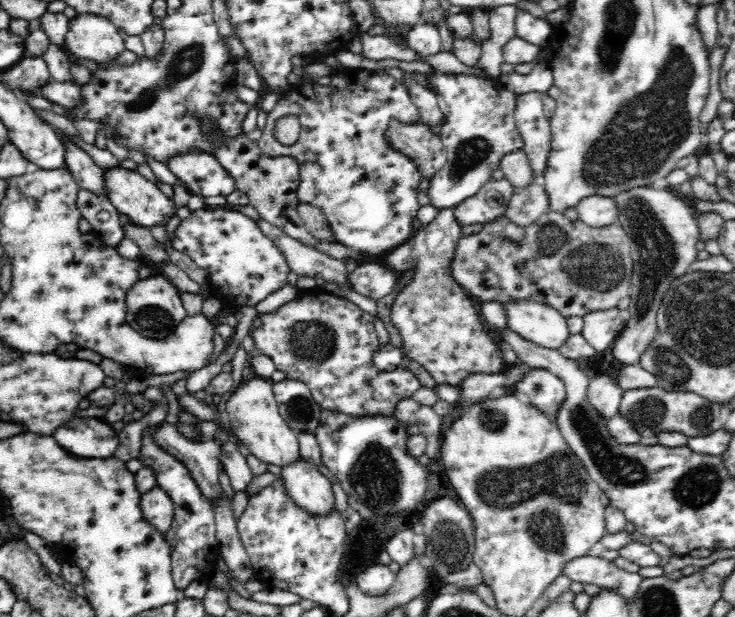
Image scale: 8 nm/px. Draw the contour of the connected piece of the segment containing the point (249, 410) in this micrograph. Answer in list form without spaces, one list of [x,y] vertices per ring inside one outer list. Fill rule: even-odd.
[[[254,376],[245,381],[243,386],[231,392],[232,395],[226,402],[226,411],[230,417],[230,425],[236,441],[246,446],[250,453],[262,463],[274,464],[282,469],[301,458],[299,436],[292,432],[283,420],[283,416],[279,414],[272,386],[270,379]]]

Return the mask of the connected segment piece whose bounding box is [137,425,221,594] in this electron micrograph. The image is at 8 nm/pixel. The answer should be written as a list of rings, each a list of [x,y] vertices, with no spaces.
[[[146,426],[142,432],[142,446],[137,459],[143,467],[152,469],[152,473],[156,475],[157,486],[171,498],[174,516],[171,528],[165,536],[166,543],[170,547],[174,584],[183,594],[183,590],[193,580],[208,581],[212,577],[217,563],[220,563],[217,556],[221,554],[221,548],[216,539],[217,529],[213,505],[203,495],[197,482],[192,479],[188,468],[156,443],[153,433],[159,430],[159,426]]]

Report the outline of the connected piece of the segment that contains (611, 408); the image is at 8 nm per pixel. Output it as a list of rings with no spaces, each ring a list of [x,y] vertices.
[[[600,374],[589,380],[588,403],[598,410],[606,421],[612,419],[620,410],[624,391],[618,388],[614,378]]]

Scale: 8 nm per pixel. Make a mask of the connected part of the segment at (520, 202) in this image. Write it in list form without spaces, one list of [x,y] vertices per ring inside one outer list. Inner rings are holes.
[[[537,181],[524,188],[520,194],[512,196],[505,215],[521,227],[527,227],[538,221],[541,214],[550,209],[548,199],[545,187],[541,181]]]

